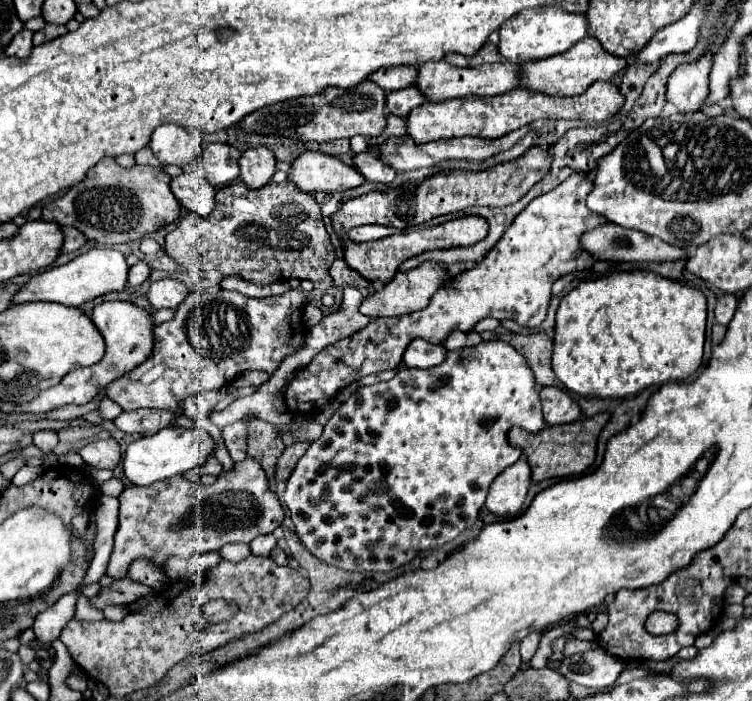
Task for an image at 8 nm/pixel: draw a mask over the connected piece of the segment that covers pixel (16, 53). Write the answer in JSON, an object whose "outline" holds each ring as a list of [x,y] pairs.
{"outline":[[[23,28],[19,34],[13,36],[13,40],[9,42],[9,46],[5,48],[5,54],[7,56],[13,56],[13,58],[27,58],[33,50],[33,44],[31,44],[31,38],[33,38],[33,32]]]}

